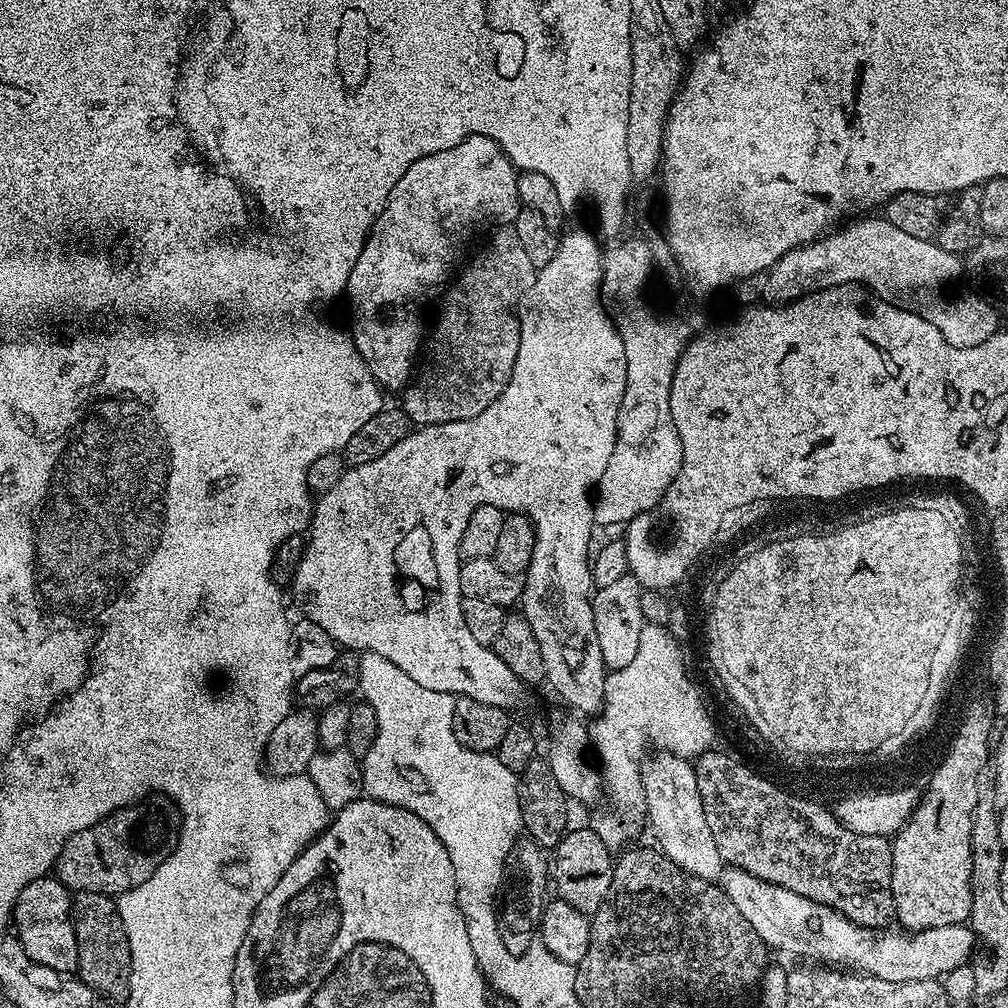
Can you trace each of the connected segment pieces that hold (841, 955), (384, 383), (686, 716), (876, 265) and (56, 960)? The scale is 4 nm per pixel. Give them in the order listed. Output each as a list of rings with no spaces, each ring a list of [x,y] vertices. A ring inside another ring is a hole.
[[[725,867],[722,887],[730,902],[738,906],[742,918],[754,926],[758,938],[762,938],[769,949],[776,951],[777,948],[792,956],[806,956],[810,962],[825,960],[828,966],[849,964],[852,967],[849,969],[877,976],[886,982],[905,984],[915,980],[943,978],[956,967],[967,965],[973,959],[972,947],[978,944],[976,933],[967,923],[926,928],[911,934],[900,930],[883,932],[875,928],[864,928],[846,919],[841,912],[835,912],[810,898],[802,898],[802,894],[794,894],[794,890],[762,882],[741,868]]]
[[[468,136],[458,142],[458,146],[450,146],[450,150],[438,150],[438,154],[418,158],[418,162],[414,162],[414,166],[407,168],[402,178],[398,178],[394,190],[390,190],[390,198],[382,214],[372,223],[362,254],[358,254],[350,270],[346,289],[348,304],[352,307],[352,341],[372,379],[381,389],[400,390],[409,383],[414,372],[412,359],[415,356],[417,359],[422,348],[420,316],[416,313],[420,304],[416,296],[422,295],[424,288],[439,289],[449,283],[448,271],[456,260],[456,247],[483,228],[492,230],[497,226],[515,225],[522,207],[517,177],[518,169],[494,141],[485,136]]]
[[[645,624],[642,634],[638,634],[634,659],[605,675],[604,707],[595,713],[593,720],[596,721],[590,724],[590,744],[600,755],[602,784],[616,813],[604,812],[596,821],[591,821],[590,826],[610,850],[616,850],[623,840],[630,839],[639,830],[639,820],[643,821],[646,816],[641,776],[644,747],[653,744],[653,749],[685,758],[695,758],[709,751],[708,736],[712,736],[712,728],[708,728],[708,716],[704,716],[704,708],[700,708],[692,684],[684,680],[680,653],[669,639],[665,625]]]
[[[856,218],[823,235],[819,240],[790,250],[766,273],[765,301],[788,302],[821,288],[862,284],[886,302],[926,318],[950,342],[965,348],[986,342],[998,330],[998,313],[971,287],[960,285],[966,264],[959,255],[947,253],[935,239],[923,240],[898,230],[885,218]]]
[[[49,874],[40,876],[34,882],[30,882],[30,886],[26,886],[22,890],[22,894],[18,894],[16,905],[12,911],[11,923],[14,928],[16,924],[14,935],[26,950],[26,954],[30,954],[30,958],[35,964],[46,966],[58,974],[75,973],[78,966],[78,938],[74,934],[74,926],[72,925],[73,899],[73,893],[69,888],[62,881],[56,879],[55,875]]]

